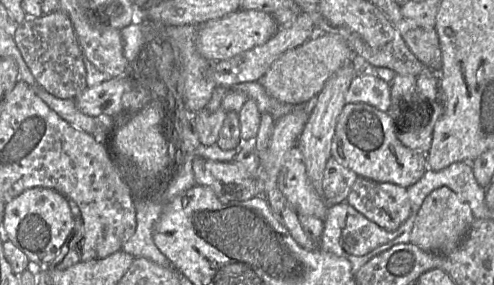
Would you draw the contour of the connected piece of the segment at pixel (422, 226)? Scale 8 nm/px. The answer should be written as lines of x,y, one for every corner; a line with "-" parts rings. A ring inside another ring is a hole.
439,187
424,199
410,234
410,242
428,252
448,254
466,238
474,219
467,202
450,188

